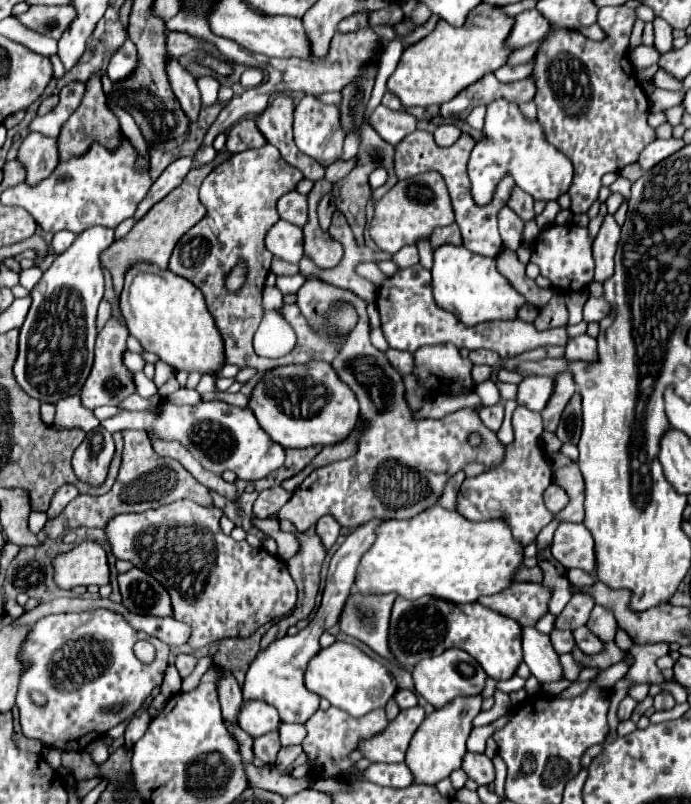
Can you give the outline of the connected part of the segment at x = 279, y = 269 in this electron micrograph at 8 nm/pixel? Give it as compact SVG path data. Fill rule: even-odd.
M273 257L270 271L279 275L295 275L299 273L299 266L298 264L287 263L285 261L277 259L276 257Z

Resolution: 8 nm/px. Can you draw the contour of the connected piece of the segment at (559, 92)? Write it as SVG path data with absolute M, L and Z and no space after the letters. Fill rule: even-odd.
M625 5L602 7L598 12L597 23L609 35L605 41L591 41L579 31L551 27L547 35L541 39L541 45L533 57L531 79L535 81L537 87L537 93L533 97L533 103L537 105L537 119L545 131L545 139L551 145L555 145L555 149L561 151L565 157L569 157L569 161L575 167L575 177L567 191L571 197L571 213L587 213L587 209L595 203L597 193L601 189L601 177L609 171L617 173L625 165L635 163L639 153L655 139L655 131L647 125L647 113L649 113L647 95L637 85L635 75L631 75L631 63L627 57L629 35L635 19L637 19L635 11Z

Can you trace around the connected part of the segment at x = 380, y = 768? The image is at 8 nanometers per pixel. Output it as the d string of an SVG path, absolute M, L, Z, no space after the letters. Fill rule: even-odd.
M373 763L365 771L361 771L359 781L377 783L383 787L407 787L411 785L411 771L405 763Z

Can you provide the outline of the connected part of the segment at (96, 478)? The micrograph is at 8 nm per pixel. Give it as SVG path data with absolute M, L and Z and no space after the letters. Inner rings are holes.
M101 425L91 429L73 455L73 471L77 479L91 487L101 487L107 479L113 453L115 445L111 433Z

